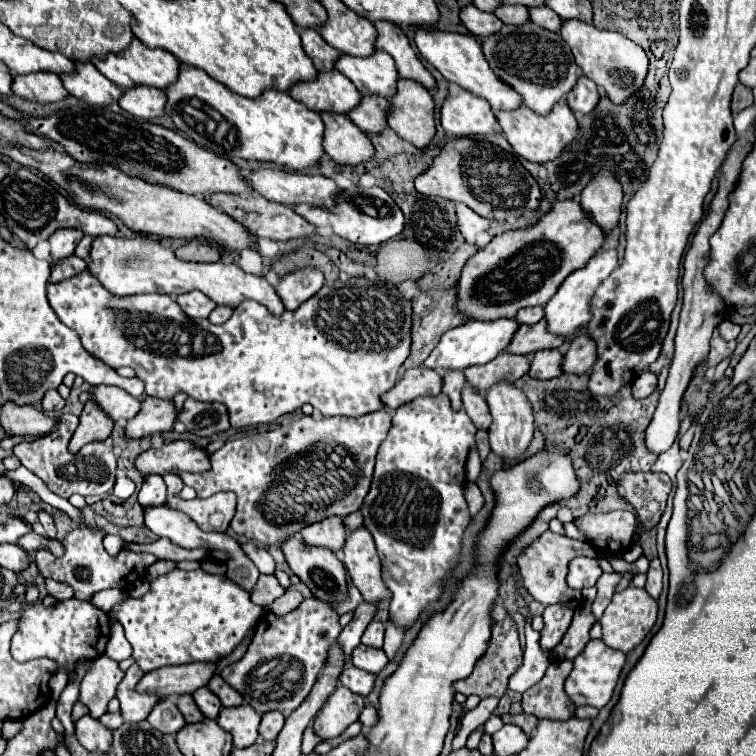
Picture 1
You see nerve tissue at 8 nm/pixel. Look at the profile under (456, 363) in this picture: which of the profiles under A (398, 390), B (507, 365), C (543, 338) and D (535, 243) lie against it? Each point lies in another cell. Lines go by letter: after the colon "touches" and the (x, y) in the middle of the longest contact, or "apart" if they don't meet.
A: touches (432, 369)
B: touches (483, 363)
C: touches (512, 338)
D: touches (490, 320)

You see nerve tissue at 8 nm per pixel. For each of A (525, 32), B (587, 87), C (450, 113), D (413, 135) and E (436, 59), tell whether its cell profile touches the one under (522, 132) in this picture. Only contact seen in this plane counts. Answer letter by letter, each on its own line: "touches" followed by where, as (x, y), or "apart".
A: touches (542, 114)
B: touches (570, 107)
C: touches (499, 123)
D: apart
E: touches (510, 110)

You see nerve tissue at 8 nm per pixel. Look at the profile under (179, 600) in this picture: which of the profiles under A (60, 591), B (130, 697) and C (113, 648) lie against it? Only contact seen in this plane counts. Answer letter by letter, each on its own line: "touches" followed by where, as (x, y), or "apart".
A: apart
B: touches (139, 667)
C: touches (126, 637)

